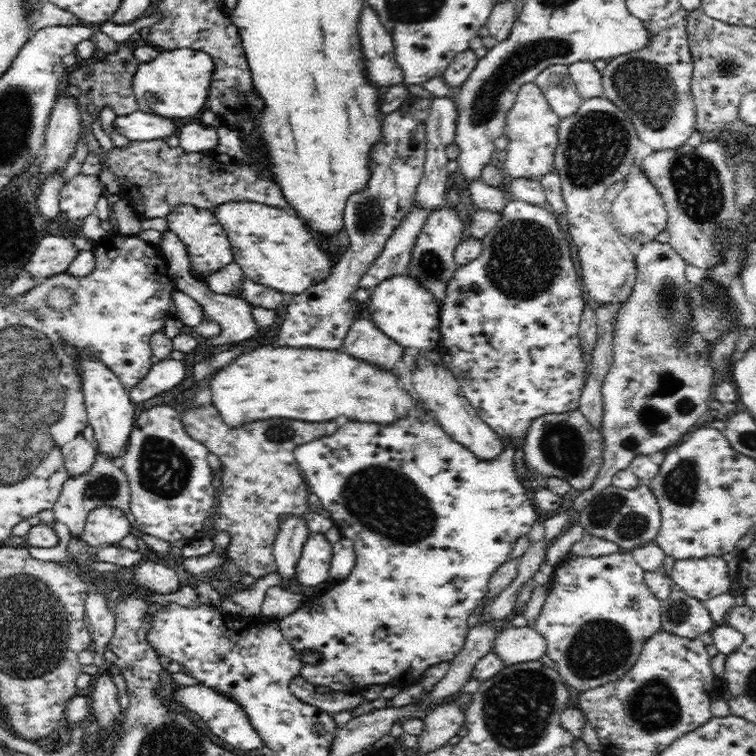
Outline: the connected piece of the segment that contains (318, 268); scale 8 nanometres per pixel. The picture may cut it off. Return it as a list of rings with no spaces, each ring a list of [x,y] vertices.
[[[236,200],[220,204],[214,215],[230,241],[233,262],[240,265],[248,279],[290,296],[332,275],[334,256],[322,248],[316,232],[296,214],[251,200]]]

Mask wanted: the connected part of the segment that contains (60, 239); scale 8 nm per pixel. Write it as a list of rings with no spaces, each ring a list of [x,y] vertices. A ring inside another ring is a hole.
[[[47,235],[42,238],[40,246],[28,260],[26,274],[23,275],[45,280],[47,277],[64,273],[72,264],[72,260],[78,256],[78,252],[71,236]]]

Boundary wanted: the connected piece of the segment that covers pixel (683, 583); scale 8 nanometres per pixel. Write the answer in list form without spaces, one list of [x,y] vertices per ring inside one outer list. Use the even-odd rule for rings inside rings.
[[[721,556],[675,560],[671,579],[678,590],[700,601],[726,594],[733,581]]]

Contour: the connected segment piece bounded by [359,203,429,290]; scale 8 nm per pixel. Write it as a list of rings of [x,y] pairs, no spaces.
[[[415,203],[412,208],[408,208],[408,214],[386,240],[380,256],[360,279],[359,288],[372,290],[382,280],[407,274],[414,243],[428,215],[428,210],[416,208]]]

